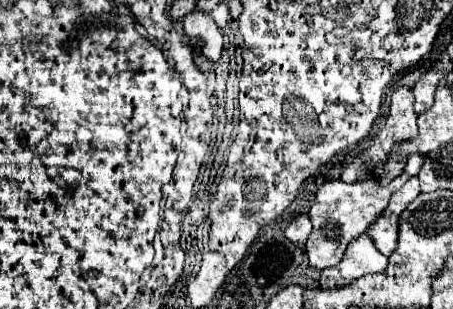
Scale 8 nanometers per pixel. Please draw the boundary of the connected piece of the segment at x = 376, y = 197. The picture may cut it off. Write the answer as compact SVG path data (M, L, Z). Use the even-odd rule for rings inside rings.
M411 154L403 172L387 186L381 186L377 178L371 178L371 180L363 180L363 182L357 182L357 184L345 184L341 180L335 180L335 182L327 182L323 184L319 190L317 190L317 196L315 196L315 202L309 210L309 218L313 222L313 230L311 230L311 236L307 240L307 254L309 254L309 266L317 268L317 270L323 270L327 266L335 266L341 262L345 250L347 250L347 244L351 240L355 240L357 236L365 234L367 228L371 224L375 224L377 216L385 212L387 204L389 204L389 198L395 190L399 190L411 176L417 176L419 174L419 168L423 166L423 160L425 156L419 156L419 154Z

